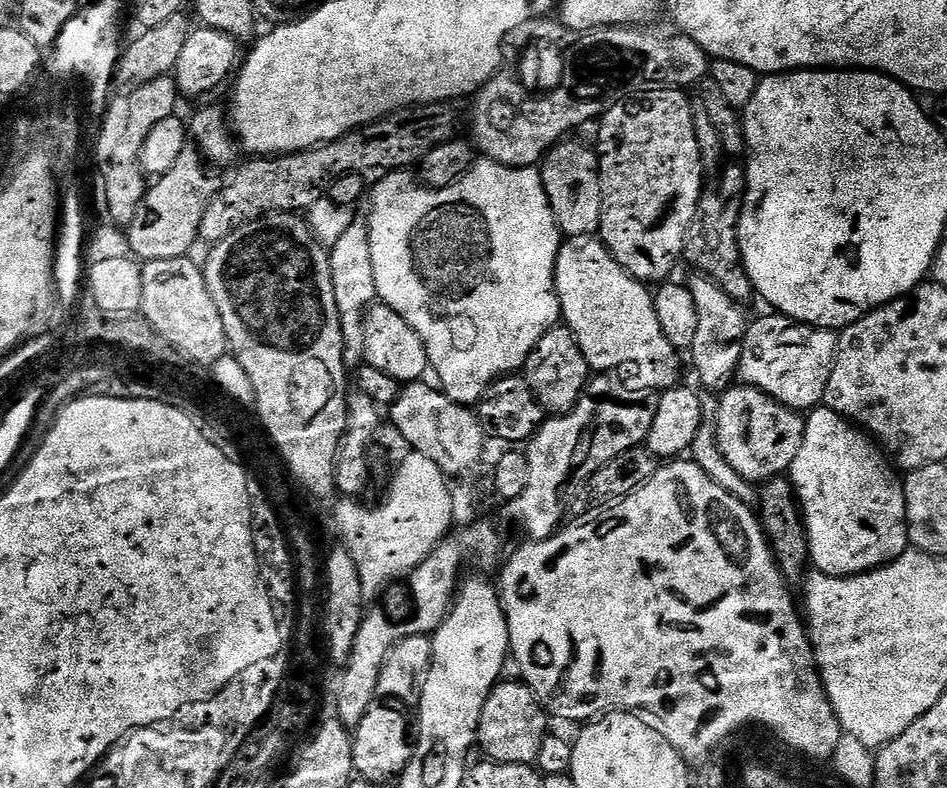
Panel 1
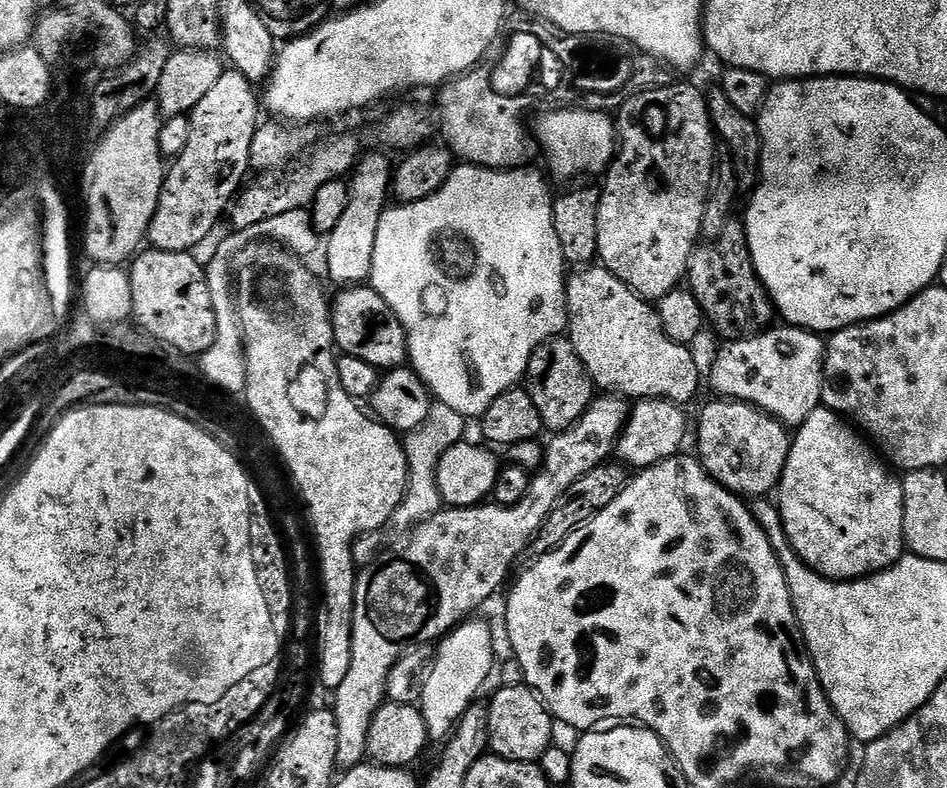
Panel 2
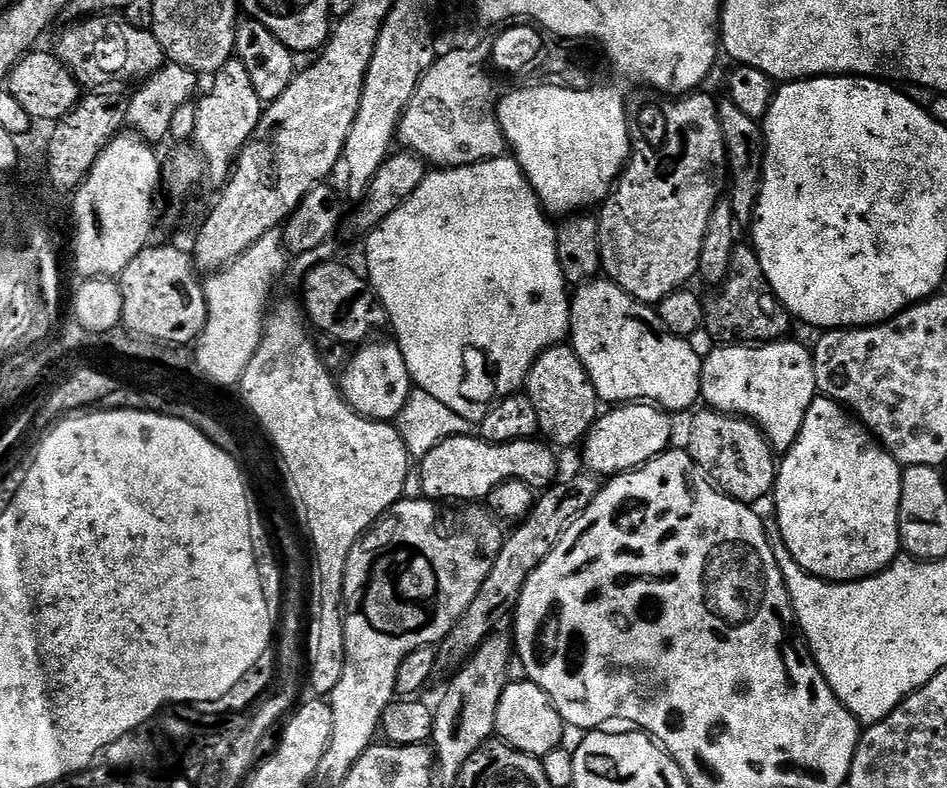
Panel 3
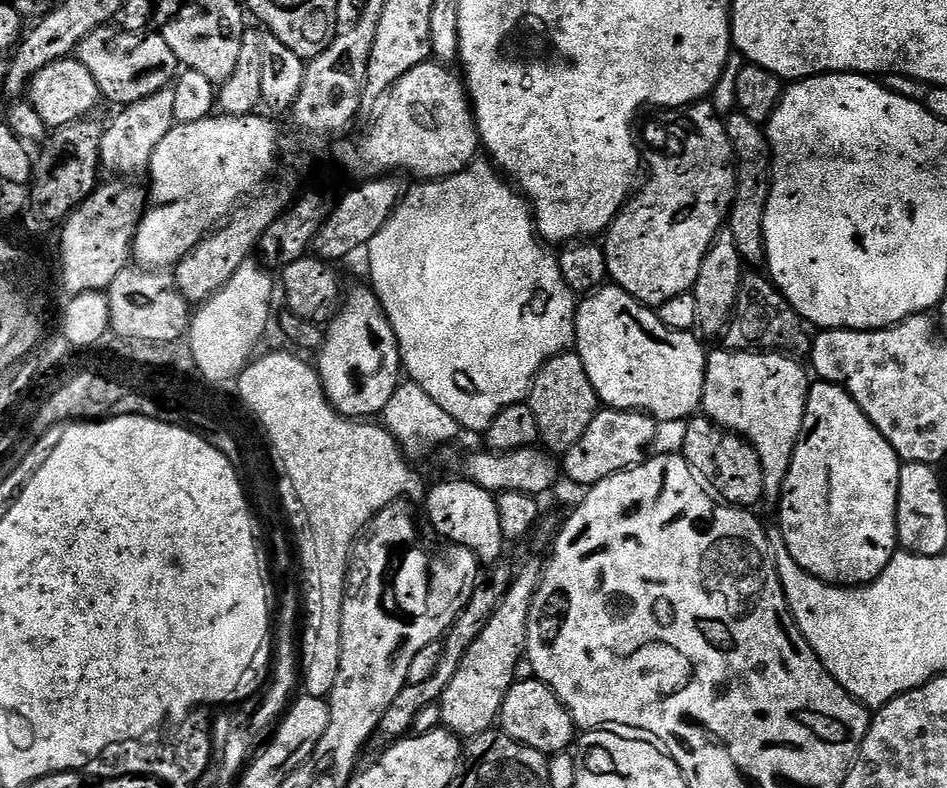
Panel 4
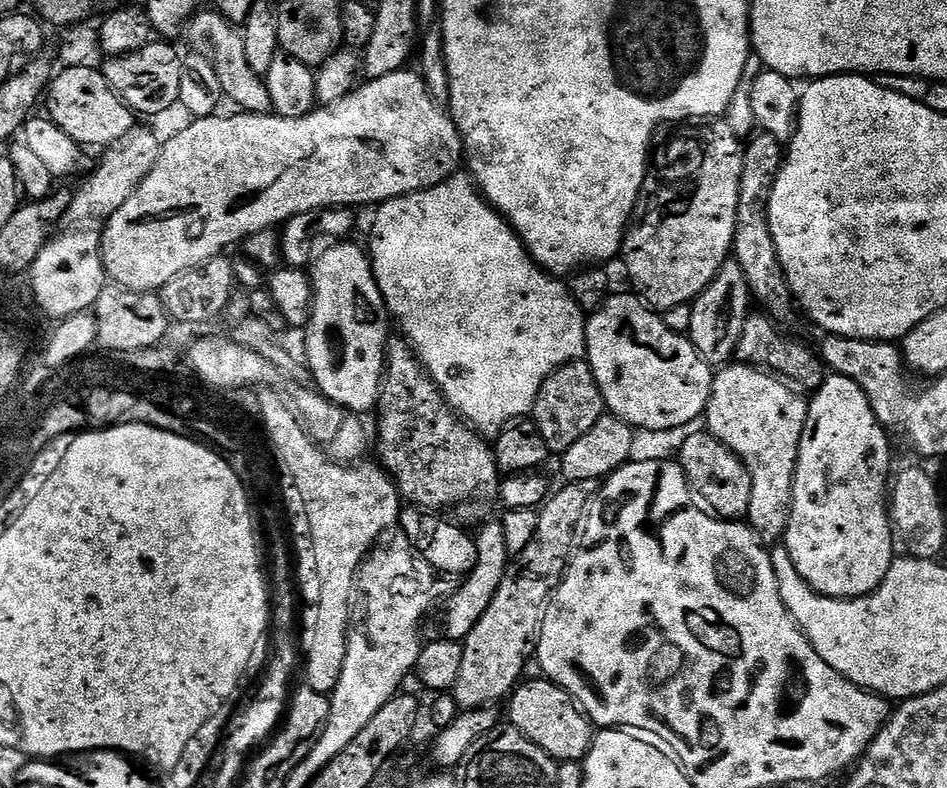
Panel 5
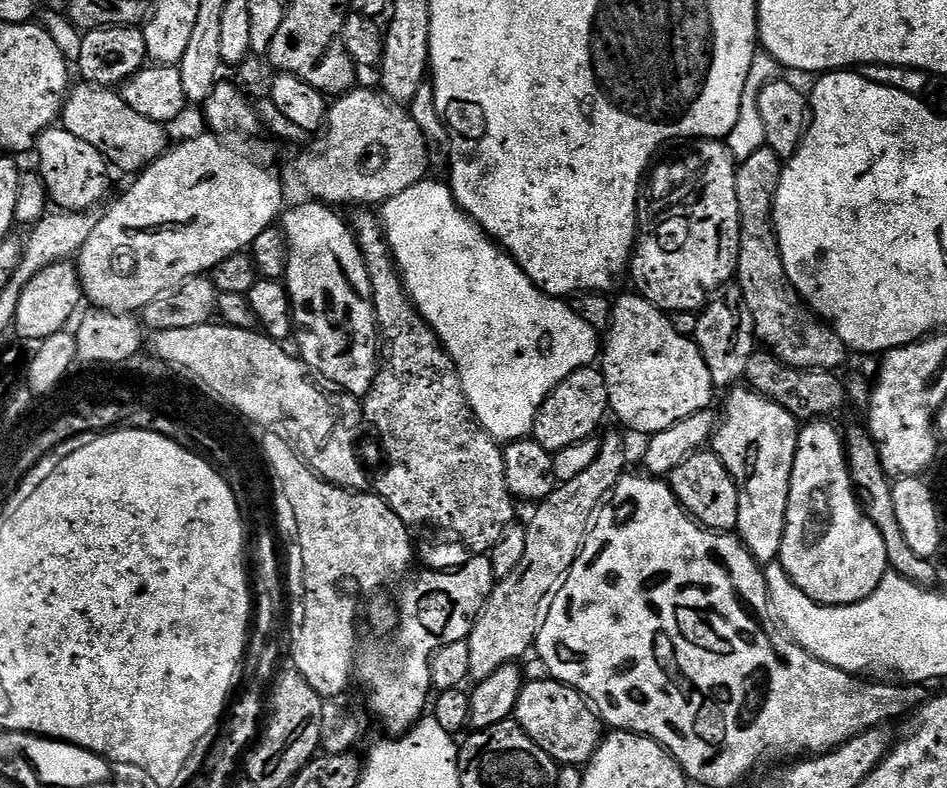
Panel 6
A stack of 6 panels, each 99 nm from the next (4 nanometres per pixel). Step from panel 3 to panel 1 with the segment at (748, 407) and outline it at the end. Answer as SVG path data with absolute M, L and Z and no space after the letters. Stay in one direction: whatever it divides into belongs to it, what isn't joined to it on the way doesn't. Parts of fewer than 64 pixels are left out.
M768 315L772 316L749 323L742 346L739 383L762 390L788 408L811 410L826 394L826 382L830 382L830 370L836 361L837 333L813 328L810 324L798 324L789 316Z

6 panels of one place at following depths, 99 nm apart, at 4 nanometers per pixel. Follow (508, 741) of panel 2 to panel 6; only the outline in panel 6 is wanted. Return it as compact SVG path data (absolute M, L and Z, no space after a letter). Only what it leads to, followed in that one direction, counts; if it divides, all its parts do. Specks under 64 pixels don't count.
M529 679L520 692L514 719L520 729L560 766L584 766L600 746L602 721L581 692L559 680Z

